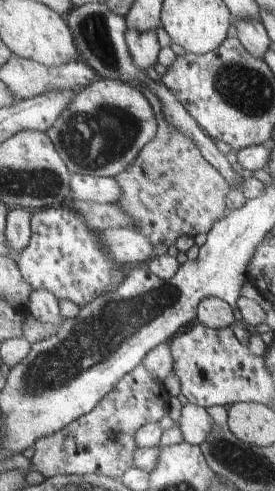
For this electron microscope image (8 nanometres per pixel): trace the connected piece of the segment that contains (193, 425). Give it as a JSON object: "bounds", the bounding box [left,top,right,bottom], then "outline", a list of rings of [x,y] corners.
{"bounds":[180,403,218,445],"outline":[[[188,403],[182,407],[180,428],[184,438],[191,445],[203,445],[209,433],[218,427],[206,411],[205,407],[197,404]]]}

